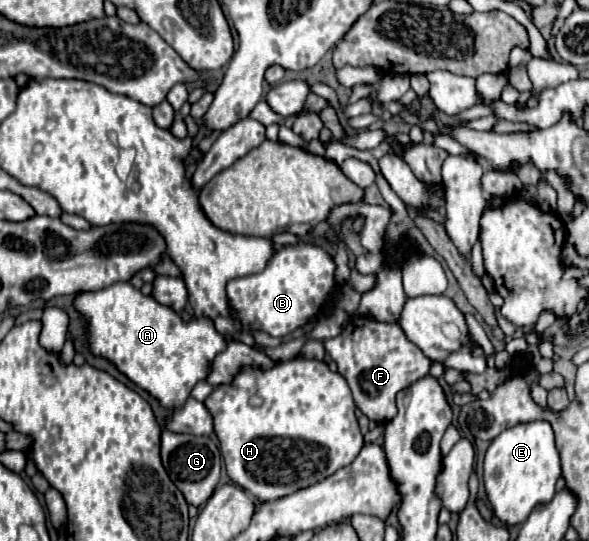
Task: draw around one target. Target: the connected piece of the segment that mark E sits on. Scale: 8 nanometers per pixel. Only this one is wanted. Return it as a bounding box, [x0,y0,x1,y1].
[484,420,562,524]

